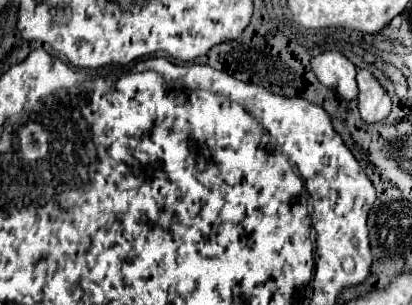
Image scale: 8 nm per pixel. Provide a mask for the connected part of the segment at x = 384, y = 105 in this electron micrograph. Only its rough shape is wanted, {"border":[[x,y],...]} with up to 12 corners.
{"border":[[358,70],[358,108],[366,124],[390,114],[390,96],[370,70]]}

